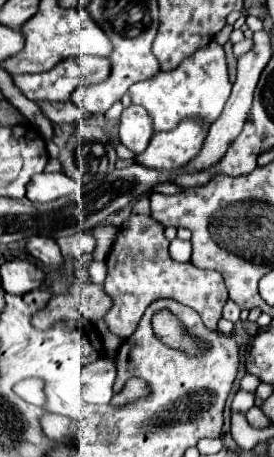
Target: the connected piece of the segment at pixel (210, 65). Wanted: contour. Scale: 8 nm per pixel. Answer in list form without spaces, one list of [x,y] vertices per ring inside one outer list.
[[[210,41],[192,57],[184,59],[176,69],[162,71],[152,79],[132,85],[128,90],[134,105],[150,107],[150,117],[154,121],[156,133],[170,131],[182,119],[194,117],[194,115],[202,117],[204,123],[212,125],[220,117],[226,105],[226,99],[230,97],[230,91],[232,91],[232,83],[226,69],[224,49],[216,41]]]

